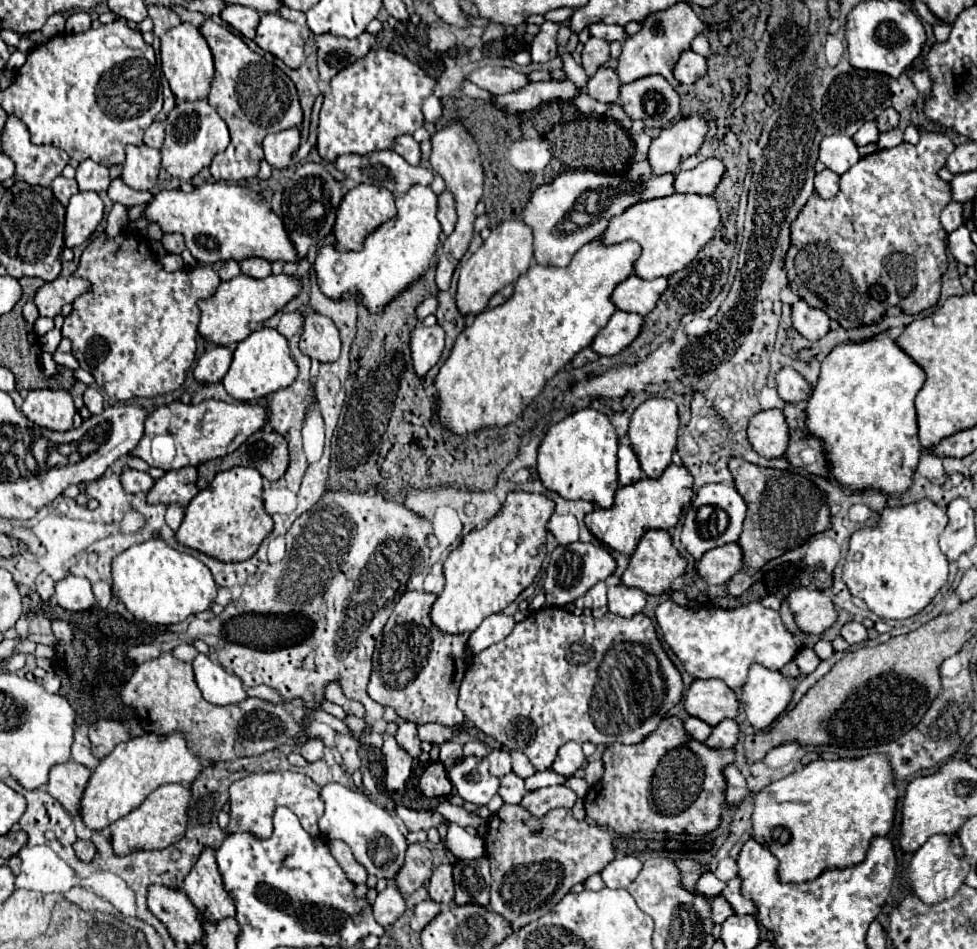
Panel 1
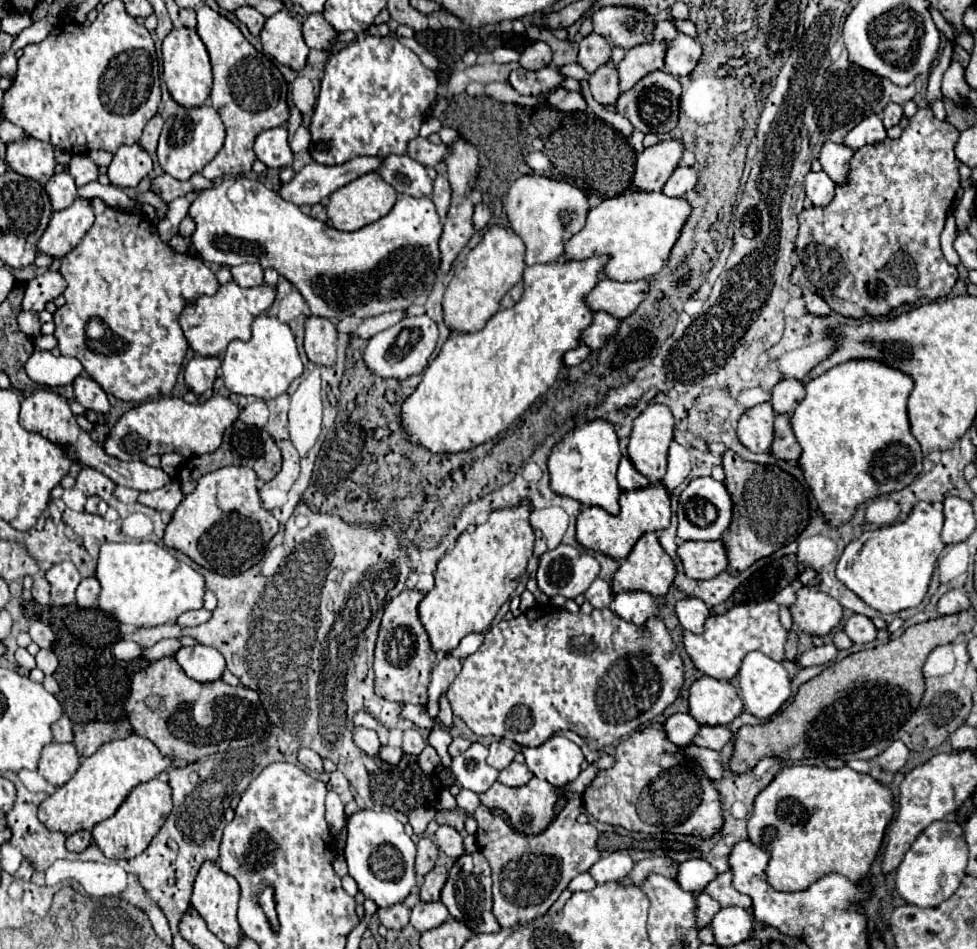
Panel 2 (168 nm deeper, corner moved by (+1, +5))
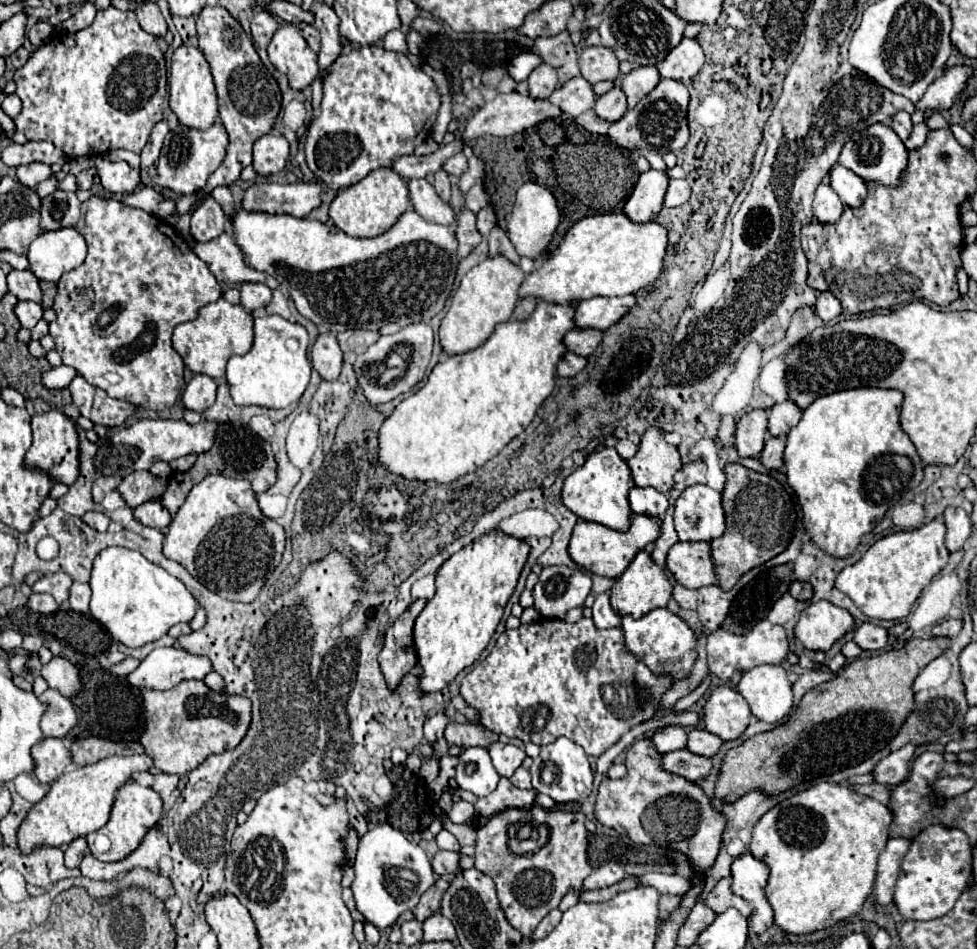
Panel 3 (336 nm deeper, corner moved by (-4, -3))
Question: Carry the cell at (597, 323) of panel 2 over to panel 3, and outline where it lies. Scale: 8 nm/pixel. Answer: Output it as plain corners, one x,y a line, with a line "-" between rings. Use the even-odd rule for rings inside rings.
571,329
565,335
563,343
567,345
569,351
573,351
581,357
589,357
601,343
601,337
603,337
603,333
599,329

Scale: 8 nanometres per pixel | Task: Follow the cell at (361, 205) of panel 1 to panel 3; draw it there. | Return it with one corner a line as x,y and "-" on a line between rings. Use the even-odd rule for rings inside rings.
375,169
357,185
349,185
339,191
329,207
333,225
351,237
377,237
385,233
393,223
409,209
409,193
405,181
395,175
391,169

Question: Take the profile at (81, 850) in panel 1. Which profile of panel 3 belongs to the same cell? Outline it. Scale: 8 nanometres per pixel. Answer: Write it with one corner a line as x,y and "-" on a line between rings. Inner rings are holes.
79,837
75,839
67,851
65,851
65,865
67,867
79,867
79,863
83,861
83,857
89,853
89,845
87,845
87,839
85,837

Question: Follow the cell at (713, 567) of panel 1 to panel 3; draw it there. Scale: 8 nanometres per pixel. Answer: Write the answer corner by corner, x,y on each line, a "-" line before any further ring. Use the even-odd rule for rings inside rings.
703,541
673,545
667,555
667,567
673,577
687,589
707,587
717,581
711,545

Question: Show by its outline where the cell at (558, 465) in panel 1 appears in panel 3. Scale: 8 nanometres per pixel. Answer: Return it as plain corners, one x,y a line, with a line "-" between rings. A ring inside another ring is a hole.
597,447
581,467
577,467
569,477
563,481
561,501
567,509
571,509
577,517
585,521
601,523
609,529
625,531
629,529
629,499
627,493
633,485
631,471
627,471
627,463
619,457
615,447

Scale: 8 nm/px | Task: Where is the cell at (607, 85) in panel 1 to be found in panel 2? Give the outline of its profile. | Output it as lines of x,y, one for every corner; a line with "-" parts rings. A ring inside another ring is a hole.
602,65
600,69
596,69
596,73
590,75
590,91
592,91
594,101
598,101
600,105
604,105
604,107
614,105
616,99
620,97
616,67

